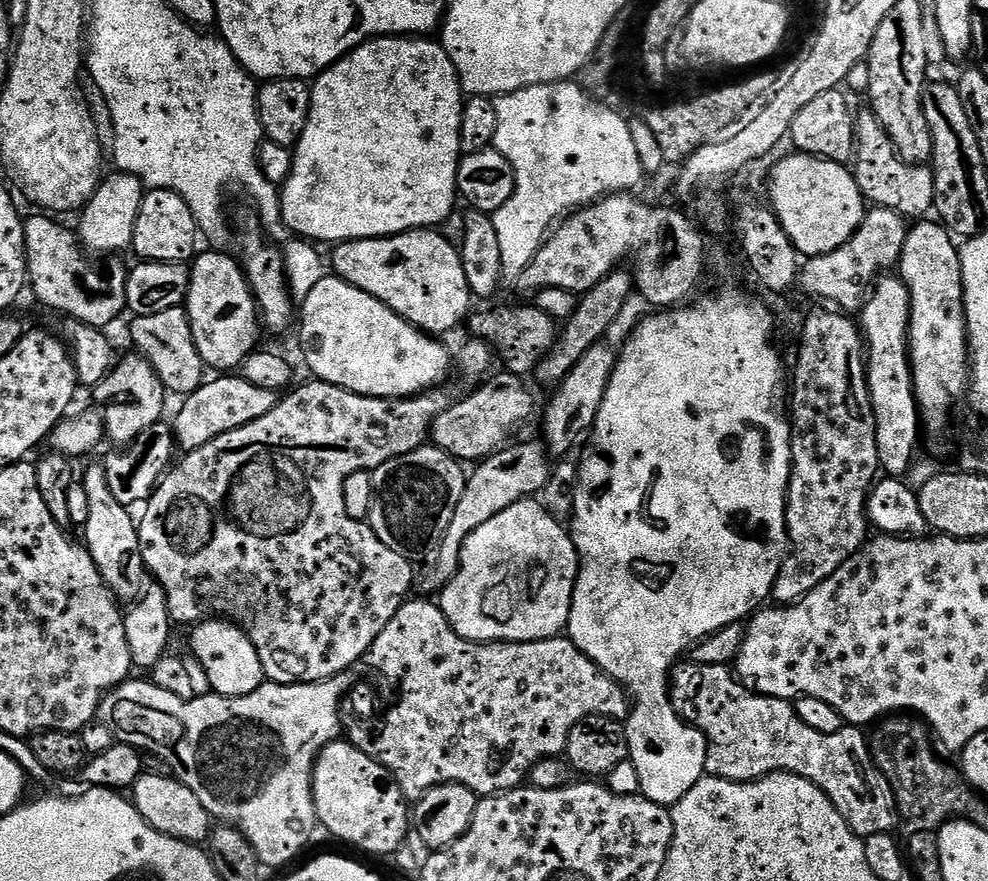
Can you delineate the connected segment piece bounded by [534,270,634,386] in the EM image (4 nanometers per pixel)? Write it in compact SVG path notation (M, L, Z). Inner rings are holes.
M617 270L611 272L598 286L594 286L588 292L579 297L579 304L574 310L572 317L559 329L556 345L549 350L544 361L536 367L535 379L538 378L544 384L559 385L570 374L572 367L590 350L590 346L601 343L605 339L607 331L613 325L614 318L621 312L621 307L625 305L626 298L634 293L634 276L631 271Z

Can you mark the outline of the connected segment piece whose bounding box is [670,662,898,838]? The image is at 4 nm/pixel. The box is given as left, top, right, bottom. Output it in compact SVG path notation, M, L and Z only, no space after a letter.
M695 662L681 663L670 676L670 695L674 710L687 723L699 728L700 733L708 739L708 757L705 773L721 776L724 780L761 780L771 772L789 772L798 774L814 786L818 786L834 802L838 814L846 818L850 830L861 838L867 838L883 832L891 833L898 824L896 799L892 787L882 770L876 765L872 756L870 740L863 736L856 726L845 726L838 734L818 734L810 730L802 718L798 718L795 707L789 701L779 700L773 696L762 696L744 687L727 664L710 666Z

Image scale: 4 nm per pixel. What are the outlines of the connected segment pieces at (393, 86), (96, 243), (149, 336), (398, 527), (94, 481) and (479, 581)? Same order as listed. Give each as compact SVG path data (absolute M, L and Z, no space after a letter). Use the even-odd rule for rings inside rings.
M378 36L359 44L336 64L315 77L312 89L312 105L306 126L292 153L290 178L279 189L280 212L284 215L284 225L289 233L309 242L329 240L335 246L346 240L369 240L379 236L397 236L403 232L414 232L418 228L435 229L457 207L458 193L456 175L460 165L460 131L462 130L462 110L466 99L460 87L460 79L454 70L454 62L446 54L444 45L432 38L410 36Z
M113 171L113 176L105 175L96 187L96 192L90 202L84 205L79 213L80 228L78 235L80 243L89 253L120 254L131 249L134 238L134 222L138 222L138 210L144 201L145 186L137 176L129 172Z
M183 307L171 308L162 310L162 314L135 317L131 322L135 351L151 362L165 389L169 393L177 392L180 398L187 398L198 391L206 380L206 365L198 354L187 311Z
M425 446L371 469L372 509L367 523L378 539L409 558L431 557L439 552L446 526L450 526L458 498L464 493L466 472L460 468L461 461L441 448Z
M96 462L88 469L83 469L82 483L86 490L86 499L90 501L90 518L82 526L83 543L88 553L94 558L94 566L102 574L102 578L111 588L117 601L135 602L145 591L144 576L146 569L142 550L140 549L140 530L137 521L132 520L129 505L118 502L114 493L110 491L110 482L106 482L106 470L103 463Z
M539 499L520 500L502 510L502 514L490 518L490 522L482 522L482 526L478 526L478 530L466 538L458 570L443 592L439 593L438 603L448 625L463 640L548 640L567 629L577 571L576 543L572 541L569 529L561 521L555 520Z

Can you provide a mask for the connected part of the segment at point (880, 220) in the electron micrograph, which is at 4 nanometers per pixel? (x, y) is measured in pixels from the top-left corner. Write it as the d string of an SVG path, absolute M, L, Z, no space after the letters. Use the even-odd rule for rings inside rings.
M869 207L864 213L864 220L854 230L854 234L838 250L828 252L825 256L814 256L803 261L800 269L799 287L804 287L804 292L808 296L813 296L816 302L828 302L833 300L835 307L845 314L859 314L864 311L864 303L872 294L873 281L877 278L891 273L899 265L902 258L902 250L906 246L906 238L910 224L905 217L900 216L889 208Z

